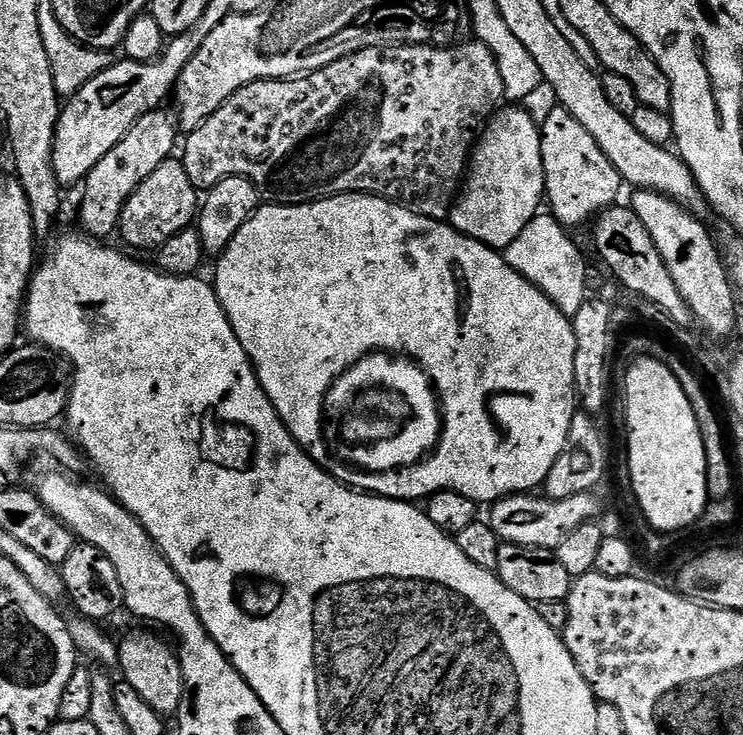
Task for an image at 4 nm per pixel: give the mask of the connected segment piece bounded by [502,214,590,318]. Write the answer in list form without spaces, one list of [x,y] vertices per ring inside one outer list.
[[[538,214],[525,226],[522,234],[510,242],[510,246],[503,249],[504,261],[518,274],[522,274],[542,294],[546,294],[566,314],[569,318],[578,314],[582,310],[585,300],[589,299],[588,292],[588,264],[584,261],[584,256],[580,253],[580,248],[571,240],[569,229],[556,221],[556,217],[551,214]]]

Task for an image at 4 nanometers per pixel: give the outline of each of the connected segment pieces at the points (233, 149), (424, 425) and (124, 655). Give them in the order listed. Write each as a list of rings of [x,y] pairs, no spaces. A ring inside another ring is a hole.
[[[475,38],[464,43],[453,48],[434,44],[367,48],[328,64],[322,70],[305,72],[302,76],[293,76],[286,80],[259,80],[242,86],[242,90],[238,90],[222,106],[218,106],[218,110],[214,110],[214,114],[210,114],[200,128],[187,133],[188,141],[185,144],[183,141],[182,144],[182,163],[186,174],[198,190],[212,188],[231,176],[241,176],[249,180],[269,201],[281,204],[310,204],[313,200],[326,200],[329,196],[367,194],[392,200],[395,204],[409,208],[411,212],[417,212],[419,216],[447,221],[451,217],[452,206],[465,179],[472,149],[476,147],[484,125],[491,120],[493,112],[501,107],[505,99],[502,74],[498,74],[498,62],[494,54],[490,54],[487,46]]]
[[[387,352],[361,356],[332,383],[324,400],[326,439],[337,460],[366,472],[394,472],[418,464],[440,442],[442,409],[435,387],[419,364]]]
[[[132,632],[119,641],[119,671],[123,681],[137,690],[156,713],[170,718],[179,713],[185,692],[184,671],[179,655],[167,642],[152,632]]]

